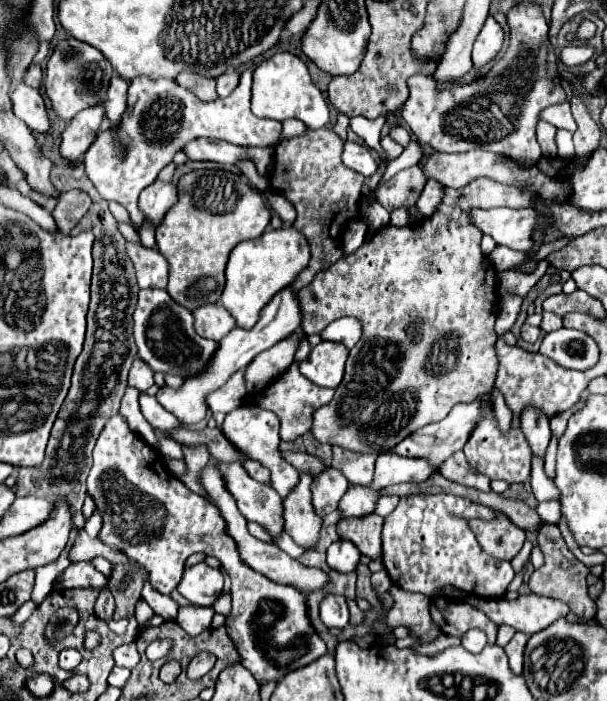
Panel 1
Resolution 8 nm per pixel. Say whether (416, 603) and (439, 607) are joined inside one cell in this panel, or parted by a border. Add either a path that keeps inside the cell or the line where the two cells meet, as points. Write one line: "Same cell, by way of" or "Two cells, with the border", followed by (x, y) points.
Two cells, with the border (430, 598), (430, 616), (432, 617), (432, 620), (440, 627), (440, 630), (443, 633)

